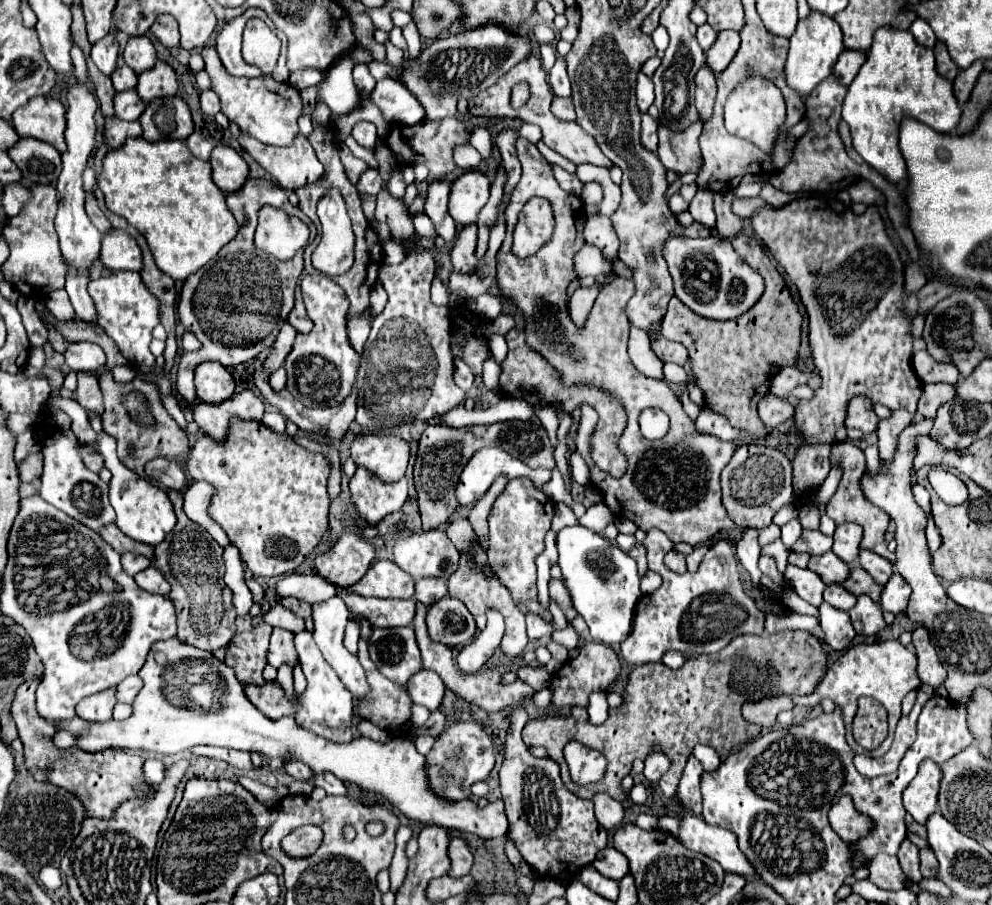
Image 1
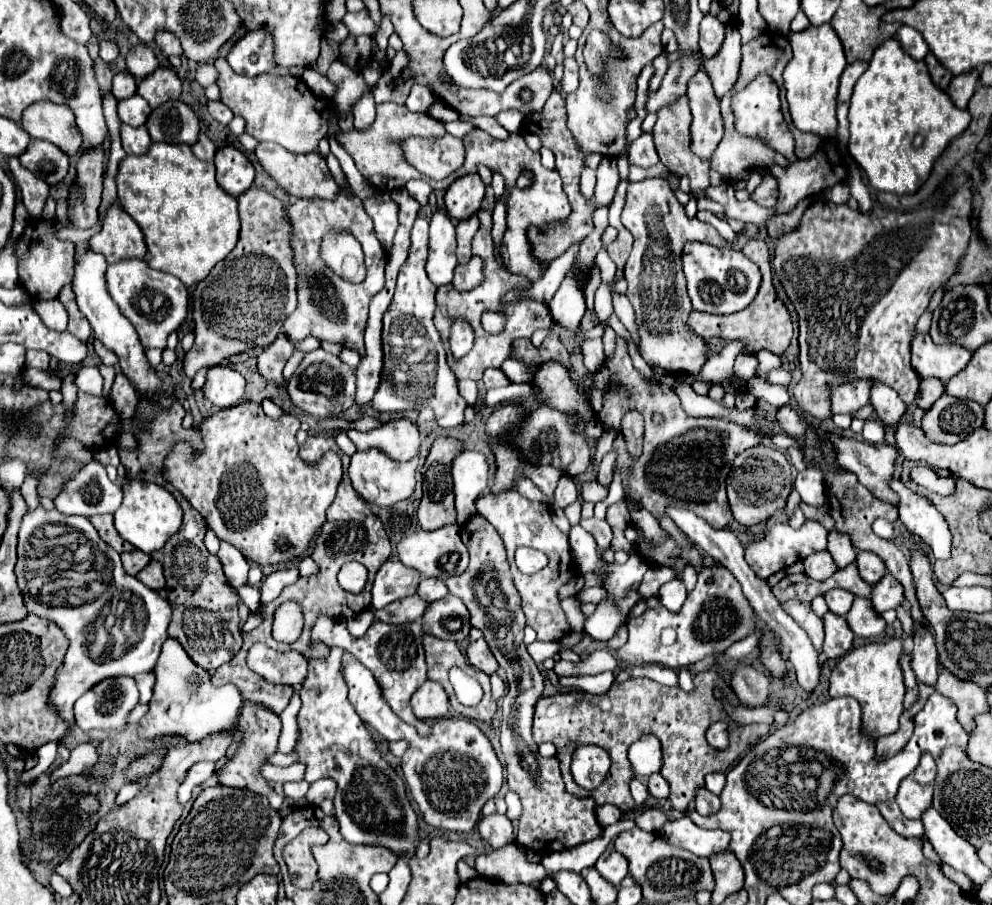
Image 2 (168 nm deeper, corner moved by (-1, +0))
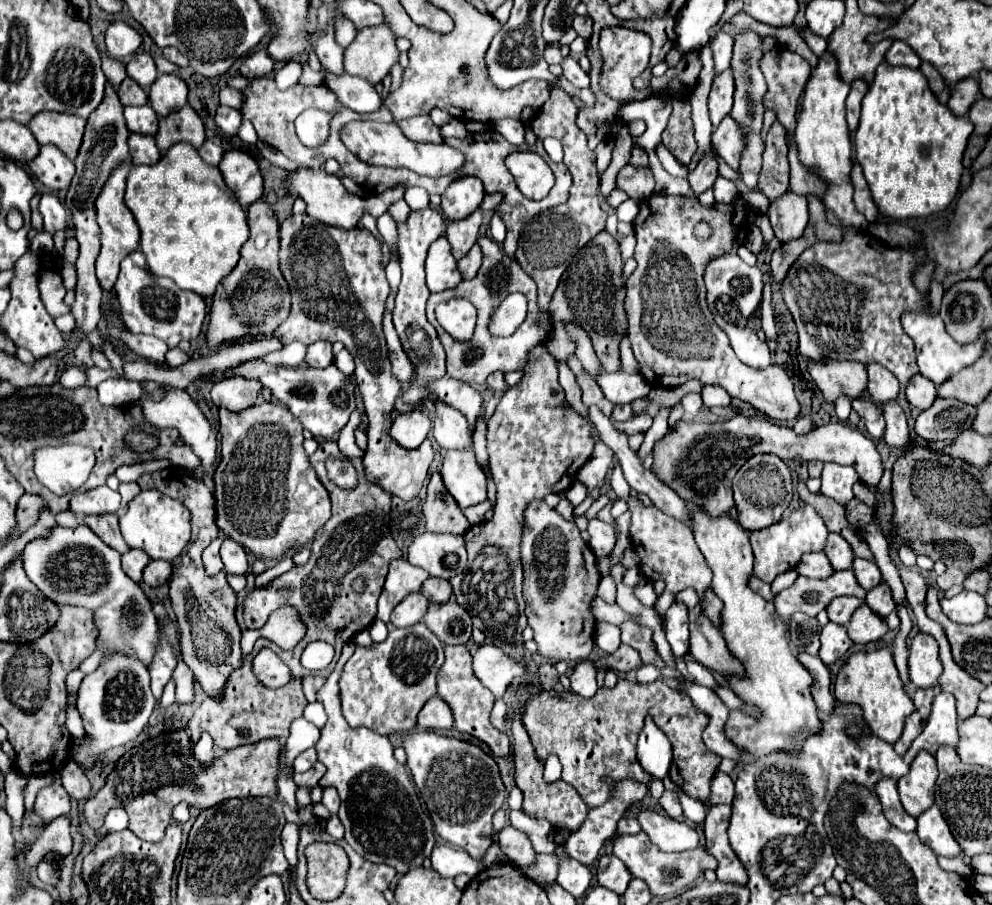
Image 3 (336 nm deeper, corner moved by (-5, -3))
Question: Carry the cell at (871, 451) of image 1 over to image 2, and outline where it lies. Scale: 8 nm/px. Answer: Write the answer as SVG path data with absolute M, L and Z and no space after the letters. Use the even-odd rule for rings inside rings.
M866 420L866 422L864 422L862 436L864 436L864 440L870 442L870 444L880 444L880 442L884 442L884 426L882 426L882 422L878 422L878 420Z

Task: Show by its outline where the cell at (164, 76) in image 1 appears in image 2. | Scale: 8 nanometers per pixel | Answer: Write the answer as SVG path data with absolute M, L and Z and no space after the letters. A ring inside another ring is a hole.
M158 68L142 82L138 82L138 94L152 106L160 106L168 100L178 100L182 94L182 82L174 68Z

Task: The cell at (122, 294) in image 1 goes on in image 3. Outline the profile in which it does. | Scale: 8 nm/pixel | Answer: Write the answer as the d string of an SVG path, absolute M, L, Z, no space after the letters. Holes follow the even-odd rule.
M134 251L122 261L114 291L120 303L122 321L128 331L154 335L162 339L170 349L176 347L180 341L192 341L200 335L206 317L204 299L192 291L180 289L172 279L160 279L152 275L142 251Z

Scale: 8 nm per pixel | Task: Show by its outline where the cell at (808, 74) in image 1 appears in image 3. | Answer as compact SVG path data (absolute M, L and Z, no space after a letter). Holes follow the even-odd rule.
M824 51L818 59L818 65L812 69L806 87L804 87L804 97L802 97L802 109L798 113L798 127L796 127L796 143L800 151L800 161L814 169L816 173L822 173L828 181L828 193L824 197L826 209L834 211L844 225L856 225L858 229L866 229L868 221L854 209L852 203L852 181L850 181L850 171L852 171L852 143L850 143L850 133L846 125L846 95L850 91L850 85L842 81L838 73L838 61L832 53Z

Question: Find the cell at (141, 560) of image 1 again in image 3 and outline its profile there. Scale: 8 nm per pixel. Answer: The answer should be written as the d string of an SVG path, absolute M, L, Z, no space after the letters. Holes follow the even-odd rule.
M130 549L128 553L122 555L122 569L136 583L142 581L142 571L148 563L150 563L150 557L142 549Z

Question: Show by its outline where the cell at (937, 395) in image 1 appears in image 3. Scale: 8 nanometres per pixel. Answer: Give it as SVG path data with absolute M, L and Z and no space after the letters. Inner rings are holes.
M916 375L906 387L906 397L908 397L912 407L928 409L928 405L932 405L936 401L936 397L938 397L936 385L932 381L928 381L926 377Z

